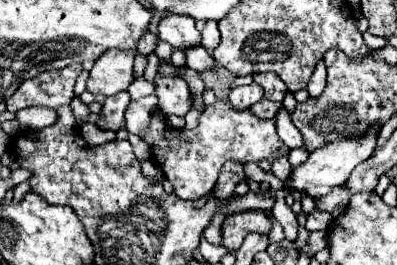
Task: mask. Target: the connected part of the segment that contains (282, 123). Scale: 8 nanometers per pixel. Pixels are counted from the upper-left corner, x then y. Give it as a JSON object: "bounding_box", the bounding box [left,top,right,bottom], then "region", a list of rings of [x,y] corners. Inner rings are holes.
{"bounding_box":[275,108,303,150],"region":[[[281,108],[281,110],[275,114],[275,118],[277,118],[277,134],[279,134],[279,138],[283,140],[283,144],[285,144],[287,148],[291,148],[291,150],[303,146],[301,134],[299,134],[299,130],[295,128],[295,124],[291,122],[289,112],[287,112],[285,108]]]}

